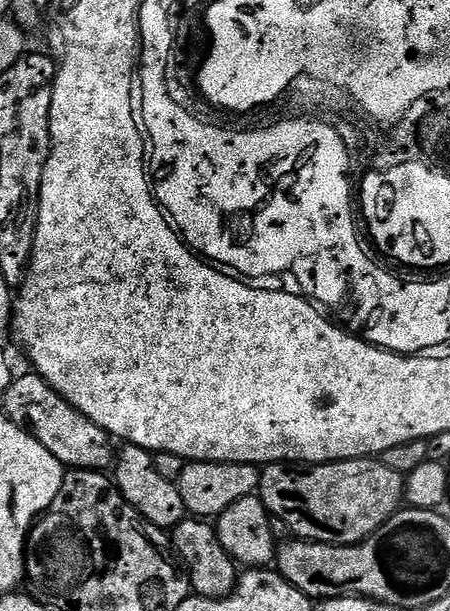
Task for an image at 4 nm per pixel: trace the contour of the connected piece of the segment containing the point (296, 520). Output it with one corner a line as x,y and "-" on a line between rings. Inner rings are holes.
376,458
340,459
338,463
314,463
312,465
290,465
270,463
261,471
259,498
269,510
270,516
287,521
292,534
298,539
315,543
335,543
346,547
349,543
361,543
371,537
389,518
402,510
405,485
403,477

